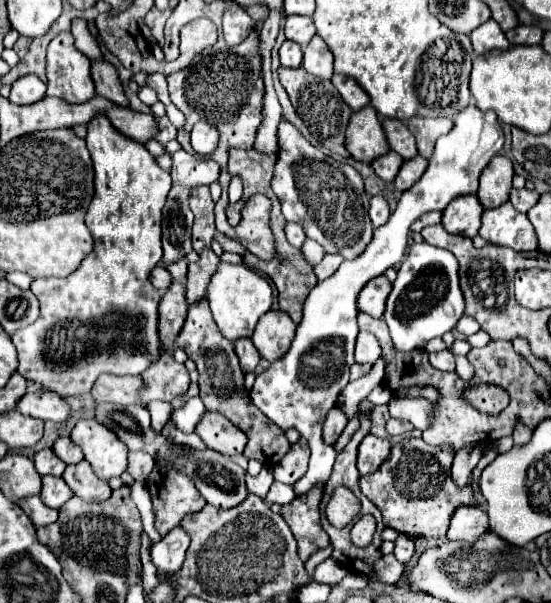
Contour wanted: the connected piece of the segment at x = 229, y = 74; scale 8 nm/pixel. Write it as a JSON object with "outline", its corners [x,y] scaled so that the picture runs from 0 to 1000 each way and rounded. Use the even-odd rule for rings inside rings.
{"outline":[[[468,50],[450,60],[432,76],[410,76],[403,53],[396,60],[396,70],[359,90],[341,113],[330,119],[316,119],[305,126],[305,149],[309,149],[309,166],[334,186],[338,192],[338,209],[323,219],[323,235],[327,242],[341,252],[352,255],[345,245],[345,216],[356,202],[374,199],[385,209],[399,216],[399,239],[381,262],[399,272],[399,295],[396,302],[403,310],[399,332],[392,335],[392,378],[407,385],[410,391],[421,395],[421,375],[410,365],[410,342],[416,338],[414,310],[421,292],[410,282],[414,269],[414,249],[417,245],[439,245],[454,249],[461,239],[461,222],[475,202],[475,159],[479,159],[479,136],[472,126],[472,90],[468,90]]]}

